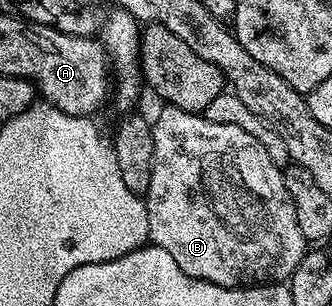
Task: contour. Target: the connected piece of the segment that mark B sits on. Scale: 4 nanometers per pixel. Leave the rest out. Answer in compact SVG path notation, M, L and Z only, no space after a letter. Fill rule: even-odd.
M170 105L160 106L159 116L154 116L153 129L153 177L149 177L149 189L145 196L149 213L149 239L152 244L165 253L173 256L173 261L189 277L204 279L213 285L222 287L254 287L265 283L281 283L290 280L293 269L301 261L303 254L309 250L307 240L301 237L301 229L297 225L297 213L293 213L293 201L289 193L285 193L283 172L269 157L265 145L253 137L253 133L245 133L245 129L237 129L237 125L217 125L217 121L209 121L202 113L177 109Z

